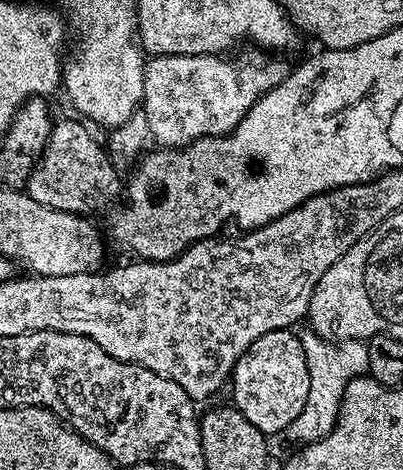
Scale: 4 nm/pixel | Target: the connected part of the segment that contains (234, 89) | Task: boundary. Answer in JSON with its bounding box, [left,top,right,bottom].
[143,49,287,149]

